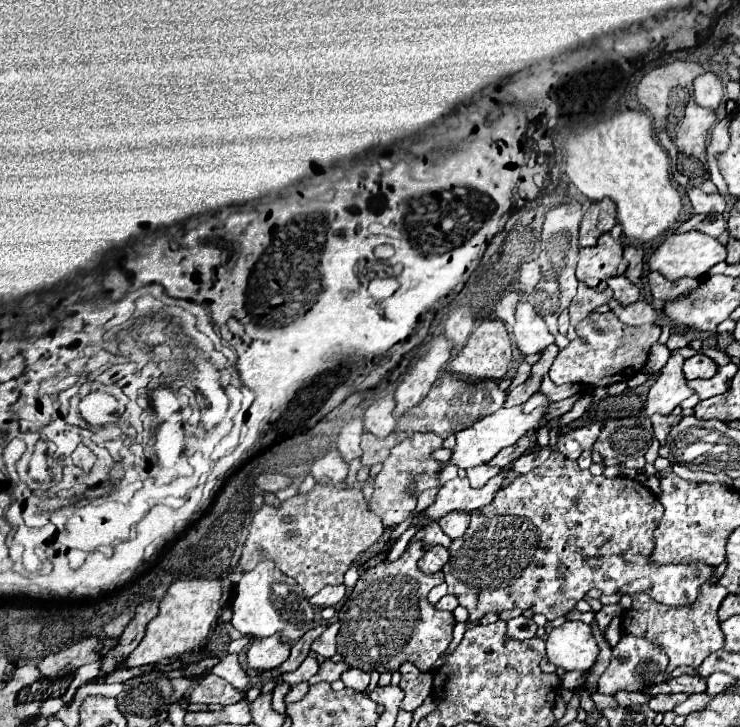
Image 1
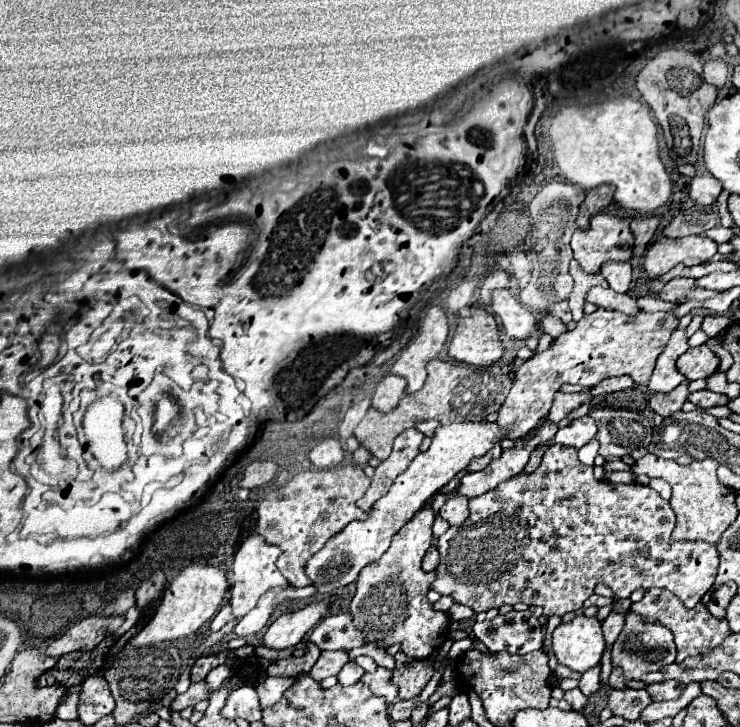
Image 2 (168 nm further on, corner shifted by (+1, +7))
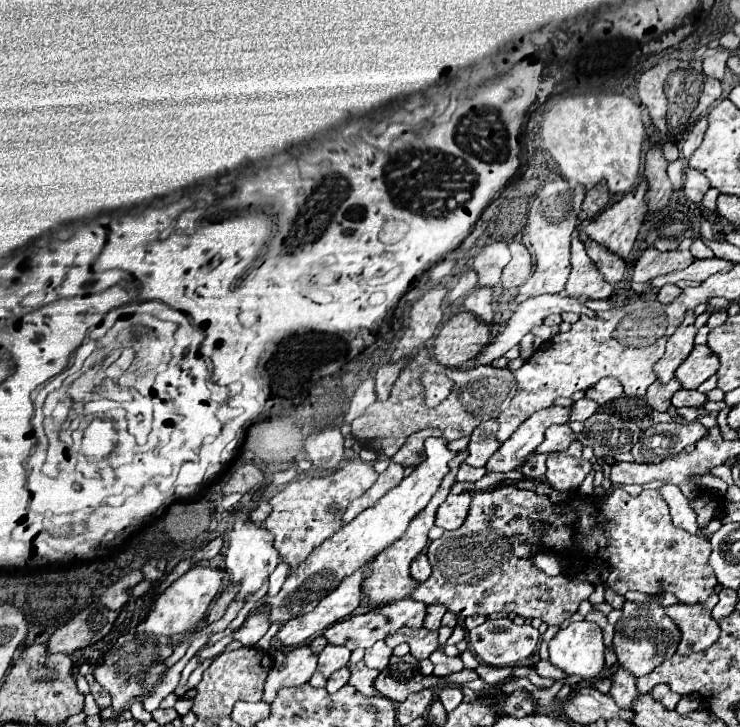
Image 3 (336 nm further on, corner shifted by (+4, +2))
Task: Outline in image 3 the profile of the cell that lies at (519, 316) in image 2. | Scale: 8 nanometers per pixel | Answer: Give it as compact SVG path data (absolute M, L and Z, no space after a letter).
M475 288L469 292L463 300L463 308L475 316L479 316L483 322L493 324L493 310L491 310L491 288Z

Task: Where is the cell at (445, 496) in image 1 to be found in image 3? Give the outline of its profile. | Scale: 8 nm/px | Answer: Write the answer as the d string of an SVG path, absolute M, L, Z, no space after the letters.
M549 406L545 410L529 416L517 432L501 444L501 448L487 462L487 472L511 472L521 466L521 462L543 442L543 434L551 424L567 424L571 406Z

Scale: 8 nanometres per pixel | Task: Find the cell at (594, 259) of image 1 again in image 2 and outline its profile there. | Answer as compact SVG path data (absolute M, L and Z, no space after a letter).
M600 213L590 219L590 229L588 231L576 231L572 237L572 249L574 249L574 259L580 263L586 273L600 273L600 267L608 261L630 261L632 255L632 245L634 237L630 233L630 221Z

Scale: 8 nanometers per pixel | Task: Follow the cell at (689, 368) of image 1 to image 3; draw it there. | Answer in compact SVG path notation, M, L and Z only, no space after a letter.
M697 344L687 360L675 370L675 378L683 388L699 388L719 370L719 358L705 344Z

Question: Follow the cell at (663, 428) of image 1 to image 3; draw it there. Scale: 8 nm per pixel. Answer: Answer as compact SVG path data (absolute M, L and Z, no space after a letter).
M655 380L649 388L647 388L647 402L649 406L653 406L659 412L665 412L671 406L671 396L681 388L681 382L677 380L669 380L667 384Z

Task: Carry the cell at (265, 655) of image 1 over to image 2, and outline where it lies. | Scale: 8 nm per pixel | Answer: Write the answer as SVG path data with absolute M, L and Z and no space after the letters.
M322 599L318 603L310 603L298 611L288 611L276 617L268 629L262 635L262 645L268 649L294 649L304 635L314 629L314 625L326 615L328 599Z

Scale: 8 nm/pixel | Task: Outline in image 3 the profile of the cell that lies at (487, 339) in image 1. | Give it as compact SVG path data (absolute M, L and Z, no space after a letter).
M459 312L447 320L433 342L435 358L443 366L463 366L475 358L477 350L491 338L489 326L471 312Z

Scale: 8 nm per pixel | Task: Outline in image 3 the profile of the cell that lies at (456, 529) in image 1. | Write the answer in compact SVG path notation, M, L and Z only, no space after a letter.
M467 492L463 494L449 494L447 500L439 506L437 510L437 526L441 526L443 530L455 530L459 528L469 512L469 502L471 496Z

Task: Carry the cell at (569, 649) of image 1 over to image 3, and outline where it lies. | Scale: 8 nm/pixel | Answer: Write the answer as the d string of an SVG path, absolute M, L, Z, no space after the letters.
M571 622L549 642L549 662L565 674L595 678L605 666L603 632L595 622Z

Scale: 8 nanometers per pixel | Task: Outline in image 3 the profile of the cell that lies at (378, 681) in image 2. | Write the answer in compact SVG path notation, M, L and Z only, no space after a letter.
M363 662L359 664L349 664L349 670L351 670L351 678L349 678L349 684L359 688L365 696L375 696L375 688L373 688L373 680L377 678L377 670L371 670L367 668Z

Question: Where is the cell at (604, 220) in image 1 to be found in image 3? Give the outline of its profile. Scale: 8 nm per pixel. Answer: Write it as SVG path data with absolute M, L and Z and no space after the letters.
M599 182L595 188L591 188L583 200L581 206L581 214L579 220L591 220L595 218L607 204L609 204L611 196L609 196L609 188L605 182Z

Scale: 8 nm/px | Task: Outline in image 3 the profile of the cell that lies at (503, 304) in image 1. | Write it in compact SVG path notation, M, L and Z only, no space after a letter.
M493 242L483 246L475 256L475 270L479 272L479 286L495 286L499 282L501 270L511 260L507 242Z

